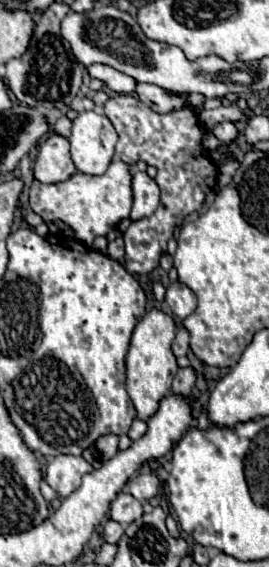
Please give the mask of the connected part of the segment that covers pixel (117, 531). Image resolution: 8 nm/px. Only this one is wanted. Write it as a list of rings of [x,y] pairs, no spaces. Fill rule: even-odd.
[[[108,519],[106,521],[106,525],[104,525],[104,541],[106,543],[112,543],[112,545],[116,545],[118,541],[120,541],[120,537],[124,535],[124,527],[120,525],[120,523],[116,523],[116,521],[112,521],[112,519]]]

